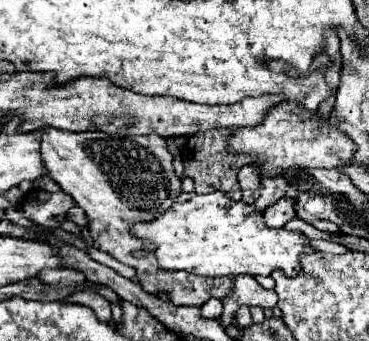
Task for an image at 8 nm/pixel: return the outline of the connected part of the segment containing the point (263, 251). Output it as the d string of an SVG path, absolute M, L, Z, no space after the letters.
M214 191L208 195L196 195L190 201L174 203L170 211L166 211L162 217L158 217L152 223L138 223L132 227L132 233L136 237L142 237L144 241L156 243L156 257L162 269L182 269L188 273L204 275L204 277L224 277L224 275L270 275L274 269L284 271L288 277L294 277L302 271L300 255L304 253L316 253L312 245L306 243L306 237L300 231L288 231L286 227L270 229L264 223L264 215L254 209L254 205L248 205L244 201L234 201L226 197L222 191Z

